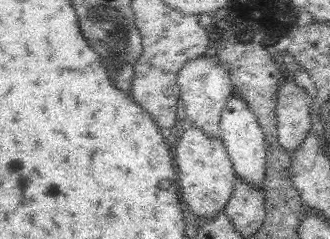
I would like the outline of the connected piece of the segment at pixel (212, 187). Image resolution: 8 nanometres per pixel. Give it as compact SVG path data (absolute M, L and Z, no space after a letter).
M187 123L181 129L181 139L172 151L181 199L187 202L190 211L200 220L215 218L230 201L238 179L222 138L207 136L200 128Z

